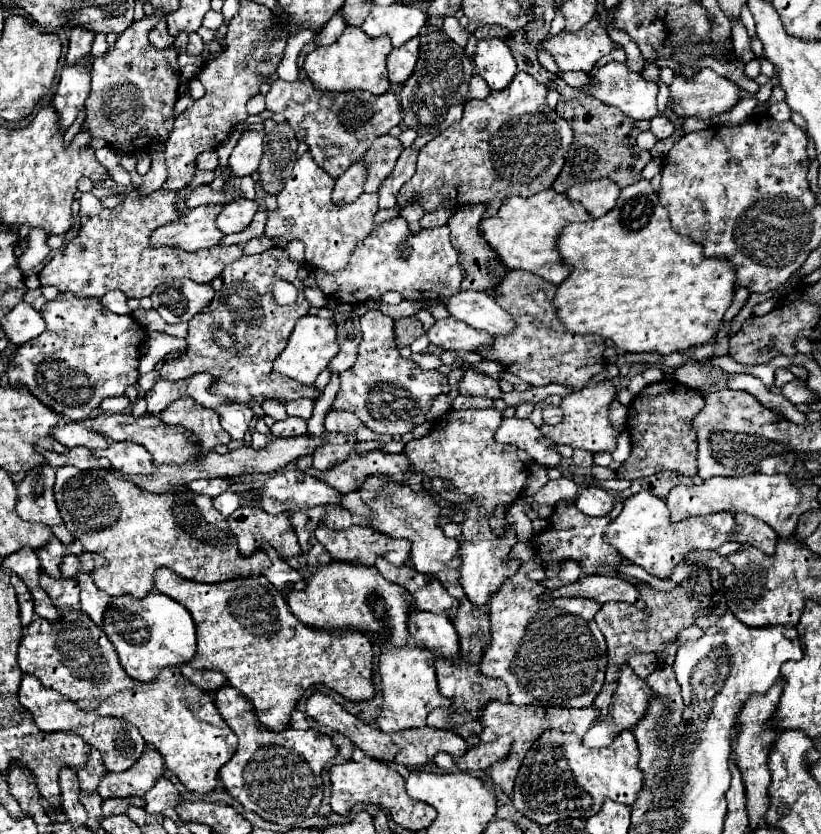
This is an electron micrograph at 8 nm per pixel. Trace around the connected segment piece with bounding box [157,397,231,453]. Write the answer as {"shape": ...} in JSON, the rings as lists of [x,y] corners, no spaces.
{"shape":[[[181,397],[173,401],[161,415],[157,415],[161,423],[173,425],[173,427],[185,427],[187,431],[193,431],[193,437],[197,439],[197,449],[201,453],[213,451],[217,445],[227,445],[231,441],[229,433],[223,431],[219,423],[219,415],[213,409],[205,409],[189,397]]]}

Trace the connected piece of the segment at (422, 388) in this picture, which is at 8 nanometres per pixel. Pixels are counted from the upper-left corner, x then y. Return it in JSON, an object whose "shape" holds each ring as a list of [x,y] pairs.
{"shape":[[[381,311],[361,315],[363,339],[355,365],[341,375],[341,389],[333,409],[355,413],[375,433],[403,435],[425,421],[427,409],[439,393],[449,391],[447,379],[437,371],[423,371],[411,359],[403,359],[393,343],[393,319]]]}

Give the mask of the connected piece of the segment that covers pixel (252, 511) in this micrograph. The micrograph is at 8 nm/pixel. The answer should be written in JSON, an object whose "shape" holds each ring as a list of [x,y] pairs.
{"shape":[[[239,507],[227,519],[231,533],[237,537],[241,555],[251,555],[267,541],[281,559],[299,555],[297,535],[291,527],[291,515],[271,515],[261,507]]]}

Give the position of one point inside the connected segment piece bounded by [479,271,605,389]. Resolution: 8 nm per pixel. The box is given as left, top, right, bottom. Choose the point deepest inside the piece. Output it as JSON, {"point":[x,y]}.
{"point":[539,350]}

